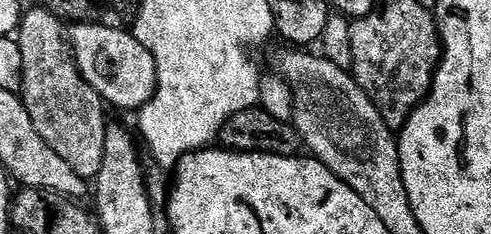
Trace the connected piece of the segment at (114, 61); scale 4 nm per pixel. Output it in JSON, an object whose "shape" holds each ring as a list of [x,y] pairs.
{"shape":[[[72,23],[67,30],[68,45],[82,78],[110,107],[113,105],[132,112],[141,110],[155,97],[155,58],[146,43],[132,31],[93,23]]]}

